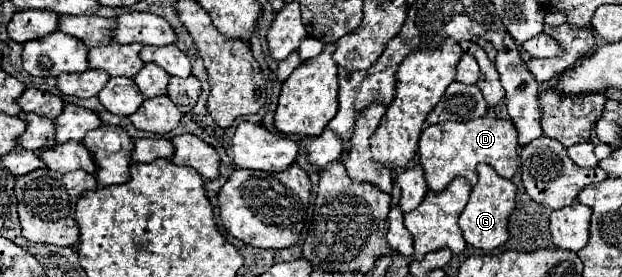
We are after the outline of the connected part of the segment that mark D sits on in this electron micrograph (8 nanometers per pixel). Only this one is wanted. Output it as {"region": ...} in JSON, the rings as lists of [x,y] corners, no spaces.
{"region":[[[480,117],[466,123],[444,121],[438,125],[430,125],[422,131],[418,141],[420,165],[424,169],[424,179],[428,189],[440,193],[448,183],[458,177],[464,177],[472,187],[476,185],[476,165],[486,163],[496,169],[496,173],[504,179],[512,179],[518,169],[518,133],[512,121]]]}

